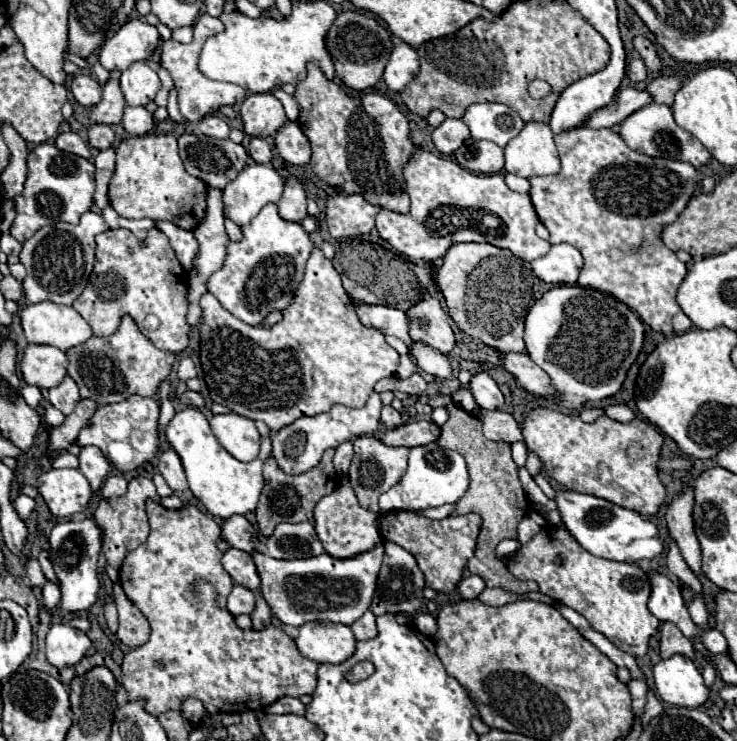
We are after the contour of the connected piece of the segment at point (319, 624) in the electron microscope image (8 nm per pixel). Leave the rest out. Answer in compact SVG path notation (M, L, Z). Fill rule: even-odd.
M313 621L313 623L305 623L299 627L299 635L295 637L295 643L303 657L313 659L317 663L335 663L337 665L353 655L357 641L347 625L329 623L329 621Z

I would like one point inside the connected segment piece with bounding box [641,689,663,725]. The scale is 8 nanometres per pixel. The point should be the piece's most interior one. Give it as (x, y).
(653, 707)

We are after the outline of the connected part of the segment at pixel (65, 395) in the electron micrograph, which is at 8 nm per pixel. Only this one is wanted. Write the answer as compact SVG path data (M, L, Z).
M67 375L61 385L57 385L57 387L53 387L53 389L47 391L47 399L49 399L49 403L51 403L55 409L59 409L63 415L69 415L69 413L75 409L75 405L79 403L81 397L79 397L77 383Z

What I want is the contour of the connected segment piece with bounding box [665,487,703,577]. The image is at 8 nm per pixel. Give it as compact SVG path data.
M685 489L681 495L675 497L675 501L669 505L667 509L667 529L669 529L669 537L677 543L685 563L689 565L689 569L701 577L701 549L697 543L697 537L693 535L693 517L691 517L691 509L693 509L693 489Z

